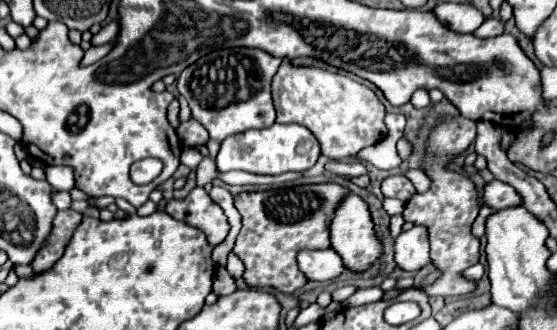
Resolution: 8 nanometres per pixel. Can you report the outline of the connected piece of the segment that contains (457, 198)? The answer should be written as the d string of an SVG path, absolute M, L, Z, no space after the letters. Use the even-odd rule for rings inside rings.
M442 118L430 132L428 144L426 144L426 158L422 164L422 170L432 180L430 188L424 193L416 193L408 202L402 212L406 222L426 226L430 236L430 256L436 270L440 270L438 280L432 282L430 288L426 288L428 296L462 296L476 290L474 280L466 280L462 276L462 270L474 266L480 260L480 238L476 238L472 230L472 222L478 216L480 200L478 190L474 182L454 170L448 170L448 162L456 158L458 154L466 152L468 146L476 138L476 122L458 118Z

